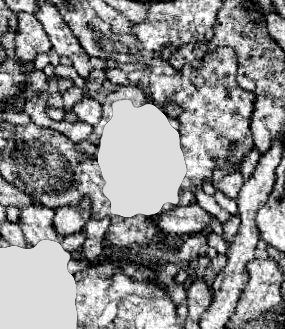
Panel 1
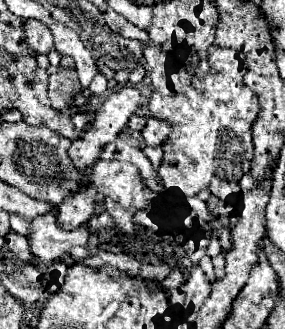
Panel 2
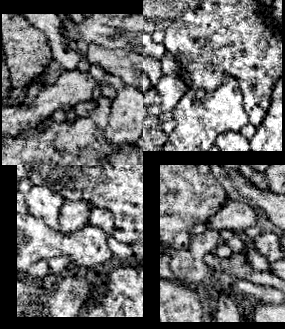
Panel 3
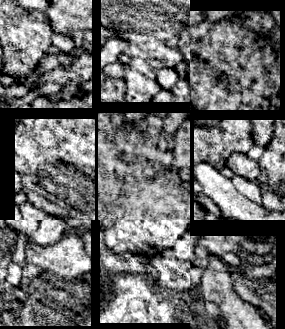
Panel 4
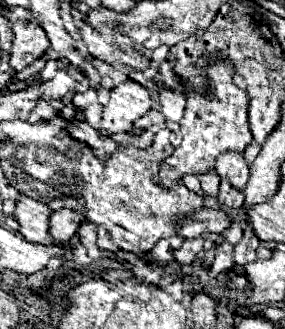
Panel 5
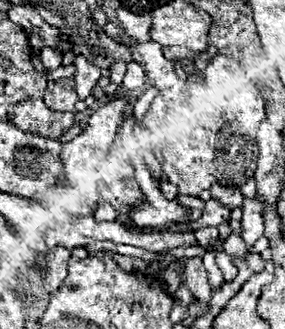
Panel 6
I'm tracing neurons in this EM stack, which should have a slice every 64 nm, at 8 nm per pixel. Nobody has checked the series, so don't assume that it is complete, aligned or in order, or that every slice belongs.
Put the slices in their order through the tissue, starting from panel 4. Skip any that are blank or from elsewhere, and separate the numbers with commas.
4, 3, 5, 1, 2, 6

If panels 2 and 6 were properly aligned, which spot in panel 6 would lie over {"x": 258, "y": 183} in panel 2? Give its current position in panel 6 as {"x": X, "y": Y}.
{"x": 263, "y": 179}

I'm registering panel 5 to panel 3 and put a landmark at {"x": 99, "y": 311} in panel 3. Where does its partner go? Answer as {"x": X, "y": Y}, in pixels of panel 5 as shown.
{"x": 83, "y": 323}

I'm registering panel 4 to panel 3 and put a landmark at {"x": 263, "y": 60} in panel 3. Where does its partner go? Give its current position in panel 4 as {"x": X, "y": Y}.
{"x": 261, "y": 84}

